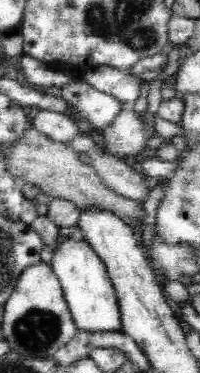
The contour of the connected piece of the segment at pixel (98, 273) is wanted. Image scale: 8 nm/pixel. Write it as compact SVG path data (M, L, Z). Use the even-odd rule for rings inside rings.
M68 240L55 247L51 267L61 284L66 306L77 330L84 333L107 333L121 330L121 312L112 281L102 259L87 241Z

